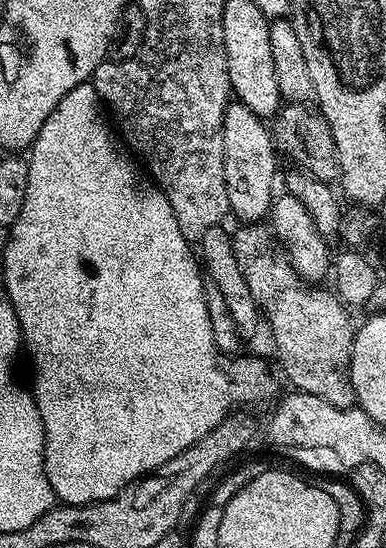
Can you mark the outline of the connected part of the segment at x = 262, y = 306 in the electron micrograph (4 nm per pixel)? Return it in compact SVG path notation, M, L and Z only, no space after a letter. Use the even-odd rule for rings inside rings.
M245 223L241 229L233 229L233 251L239 263L239 271L243 271L243 279L247 279L247 287L251 287L251 295L257 300L257 308L269 320L269 329L273 332L273 345L277 348L277 357L281 360L281 369L290 381L292 388L299 393L315 395L323 399L323 403L331 403L331 407L351 409L357 405L355 387L351 387L349 364L353 350L354 322L349 322L350 310L336 293L329 287L314 287L296 271L288 257L275 244L270 226L265 223Z

